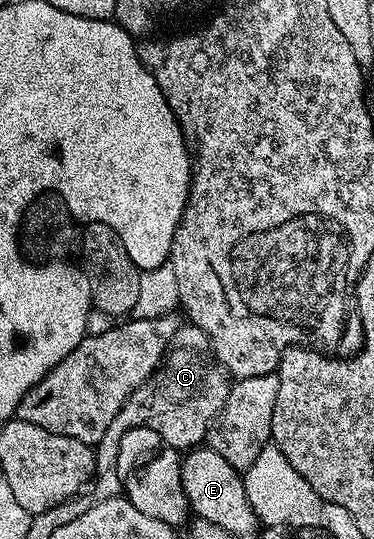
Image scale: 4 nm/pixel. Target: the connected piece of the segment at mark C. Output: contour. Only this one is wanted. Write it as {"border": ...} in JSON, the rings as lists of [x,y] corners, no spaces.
{"border":[[[182,325],[178,329],[178,333],[174,333],[174,337],[164,353],[164,360],[157,367],[156,372],[138,389],[134,389],[130,393],[130,397],[122,405],[118,417],[114,417],[114,421],[110,421],[110,429],[106,429],[102,441],[95,444],[96,474],[90,487],[90,491],[96,494],[94,496],[95,502],[101,503],[107,499],[118,499],[124,495],[124,479],[118,473],[118,449],[126,432],[135,427],[149,427],[157,431],[161,439],[174,448],[195,448],[207,440],[208,430],[212,428],[217,413],[226,405],[229,386],[230,376],[216,362],[216,355],[212,352],[212,346],[206,333],[202,333],[202,329],[191,325]]]}

